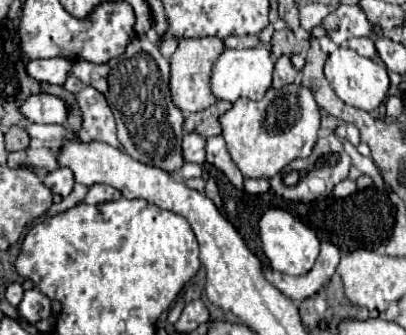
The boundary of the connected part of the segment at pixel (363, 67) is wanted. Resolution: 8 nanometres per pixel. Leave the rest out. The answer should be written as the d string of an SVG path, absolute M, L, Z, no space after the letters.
M339 47L327 57L325 77L331 83L331 89L335 91L335 95L343 103L357 107L357 109L363 109L363 111L377 109L383 103L390 86L389 75L387 75L387 69L383 65L375 63L373 59L361 57L359 53L355 53L349 47Z

